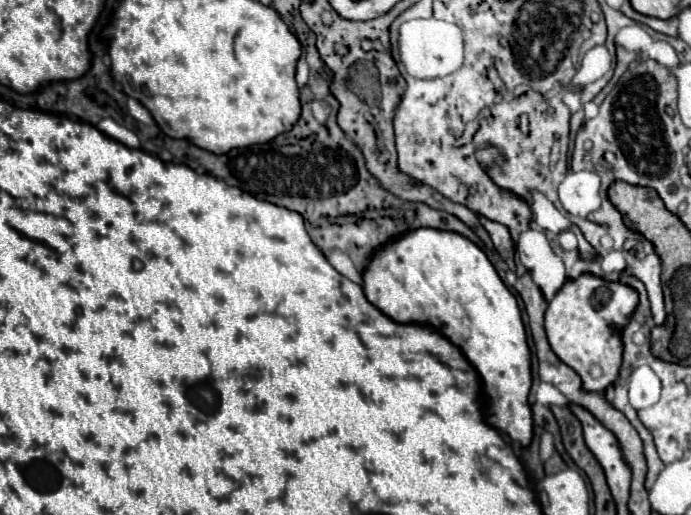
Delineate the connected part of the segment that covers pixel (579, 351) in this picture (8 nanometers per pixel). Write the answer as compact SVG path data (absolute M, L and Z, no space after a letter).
M582 273L582 277L576 277L574 281L566 281L566 285L556 293L556 297L548 303L546 309L546 335L552 351L568 365L572 367L580 377L586 391L602 393L614 379L618 377L618 369L622 363L622 327L630 321L632 313L638 307L638 293L618 281L608 281L604 277L594 277L592 273Z

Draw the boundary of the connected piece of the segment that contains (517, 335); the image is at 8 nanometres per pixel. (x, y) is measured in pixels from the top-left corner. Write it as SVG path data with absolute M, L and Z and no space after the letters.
M414 229L414 233L406 233L406 237L398 237L394 245L386 245L382 253L374 253L370 265L366 265L366 273L362 273L362 287L366 291L368 285L368 301L386 313L390 319L398 323L426 323L438 329L444 337L448 337L460 351L470 359L470 363L478 369L484 391L488 395L488 423L502 433L506 433L512 441L518 441L522 447L532 441L532 411L528 405L528 391L532 385L530 377L530 349L526 343L526 331L520 317L518 303L508 287L502 283L494 265L486 257L486 253L454 231L442 229Z

